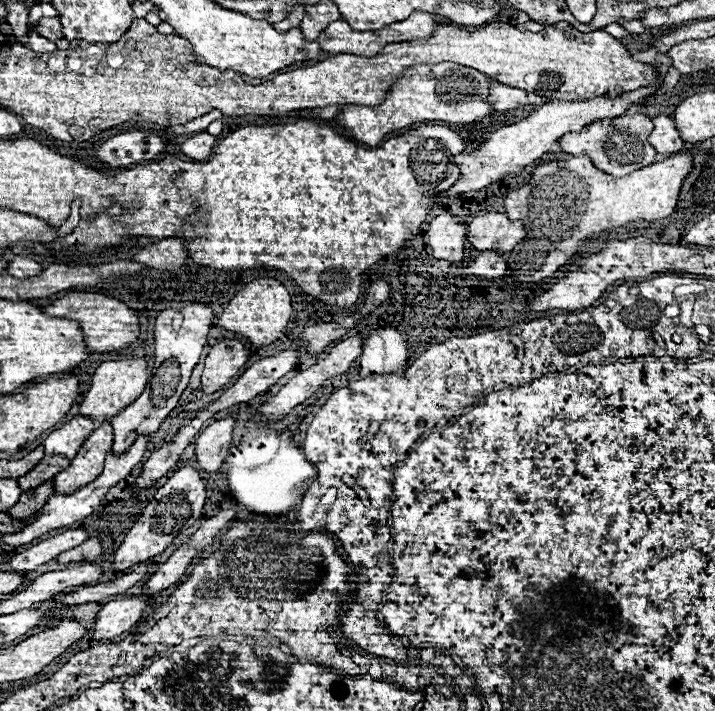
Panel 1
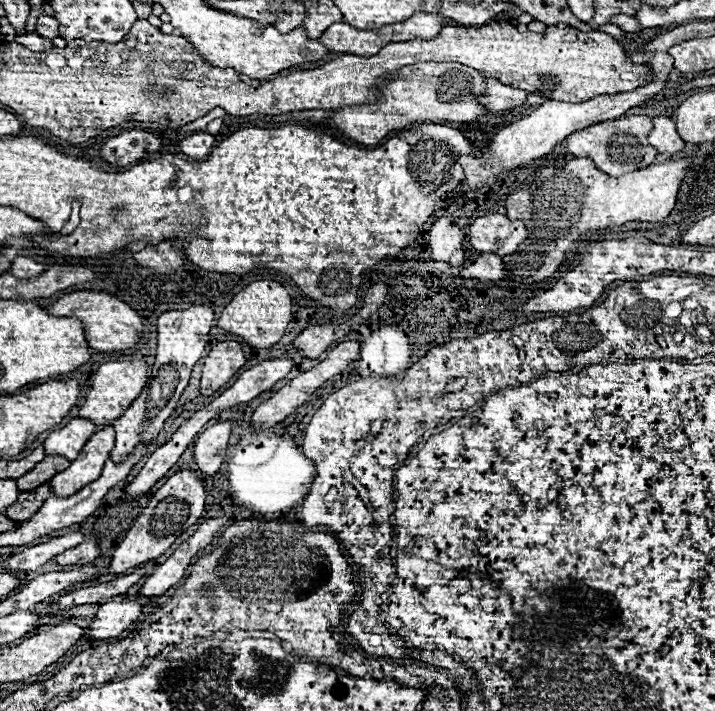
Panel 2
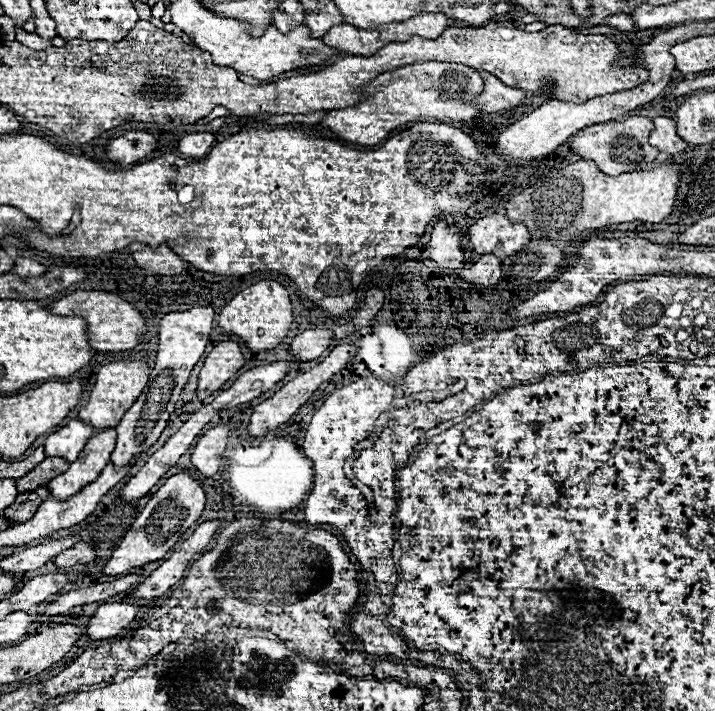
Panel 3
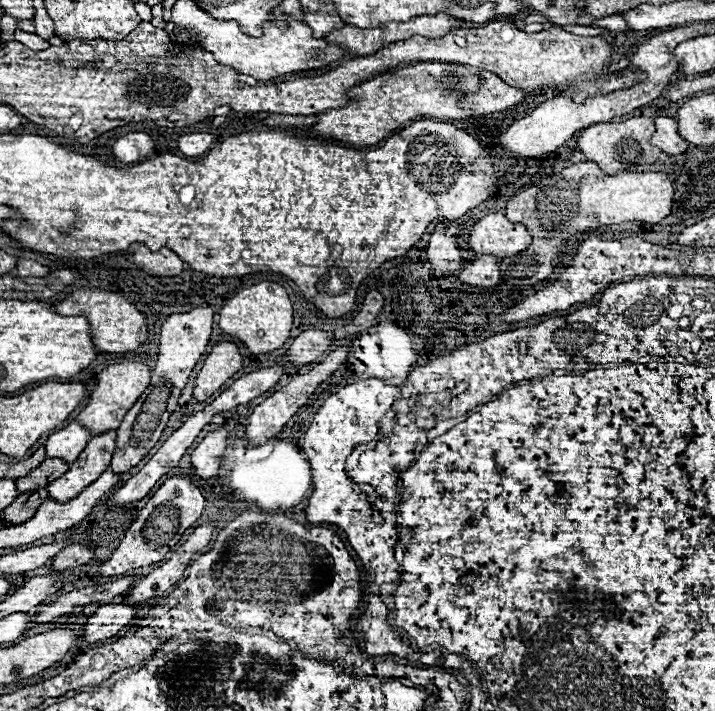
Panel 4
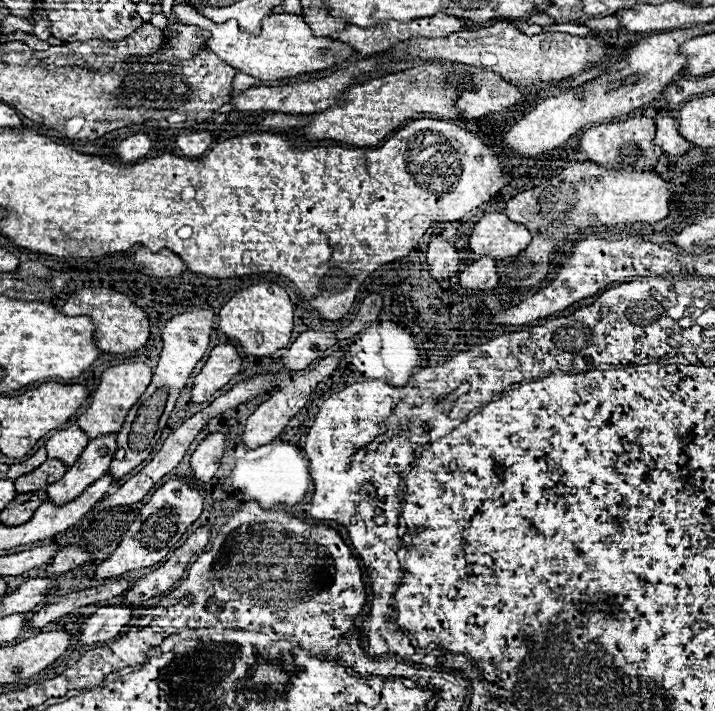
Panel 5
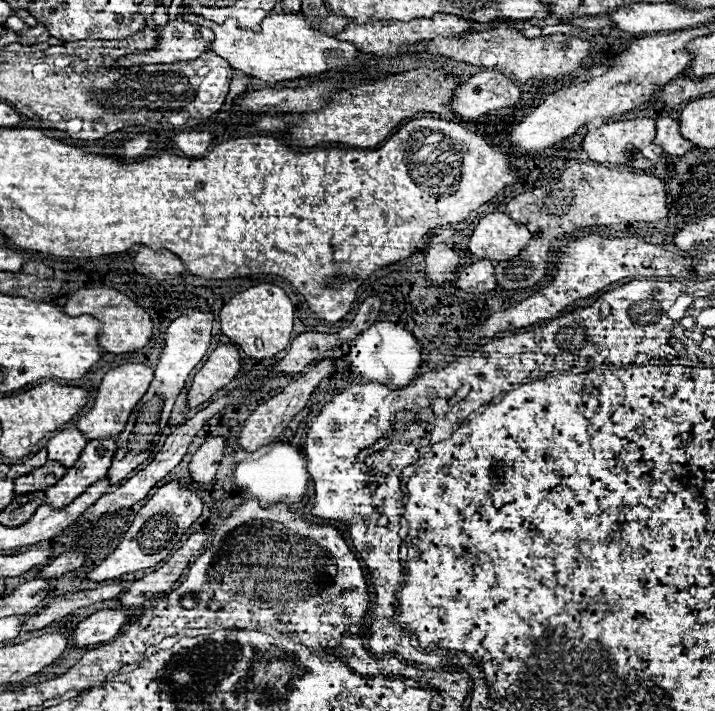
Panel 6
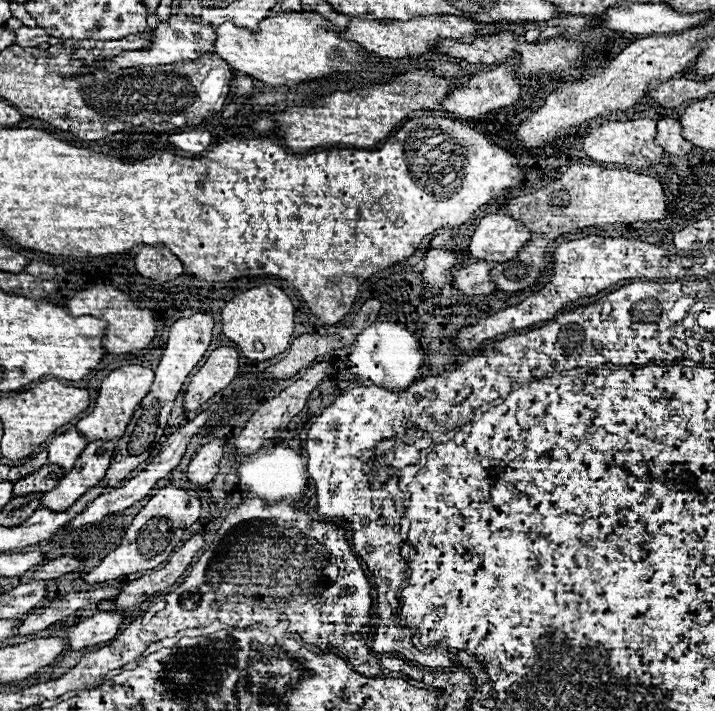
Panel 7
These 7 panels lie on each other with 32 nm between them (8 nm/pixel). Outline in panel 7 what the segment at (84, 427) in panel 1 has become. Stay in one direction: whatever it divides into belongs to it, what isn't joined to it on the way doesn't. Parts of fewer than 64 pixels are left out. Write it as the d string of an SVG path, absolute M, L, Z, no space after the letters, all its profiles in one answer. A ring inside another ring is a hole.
M70 428L62 434L58 434L50 444L48 444L48 460L52 464L62 464L64 472L70 470L70 464L74 464L74 460L78 460L78 456L82 454L82 448L86 448L86 440L84 436L76 430Z

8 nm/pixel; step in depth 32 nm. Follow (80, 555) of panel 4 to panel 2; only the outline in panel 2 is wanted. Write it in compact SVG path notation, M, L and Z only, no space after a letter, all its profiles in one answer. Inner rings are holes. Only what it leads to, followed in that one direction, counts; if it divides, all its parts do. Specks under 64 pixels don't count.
M88 540L88 542L82 542L82 544L78 544L78 546L62 552L60 556L56 556L56 562L58 562L60 566L90 564L90 562L94 562L98 556L100 556L98 542L96 542L96 540Z

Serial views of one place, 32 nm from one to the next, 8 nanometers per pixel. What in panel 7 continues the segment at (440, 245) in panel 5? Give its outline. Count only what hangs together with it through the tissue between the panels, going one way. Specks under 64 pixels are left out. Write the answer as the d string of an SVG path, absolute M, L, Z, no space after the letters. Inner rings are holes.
M432 248L428 256L424 258L426 268L422 272L426 288L432 292L438 292L444 284L452 282L452 270L454 270L454 254L444 248Z

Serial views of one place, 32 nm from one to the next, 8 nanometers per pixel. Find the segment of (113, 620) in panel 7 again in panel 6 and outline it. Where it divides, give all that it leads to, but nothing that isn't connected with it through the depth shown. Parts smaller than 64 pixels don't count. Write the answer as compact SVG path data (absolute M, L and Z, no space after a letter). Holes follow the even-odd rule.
M102 608L72 630L74 646L90 646L112 640L128 622L126 608Z

